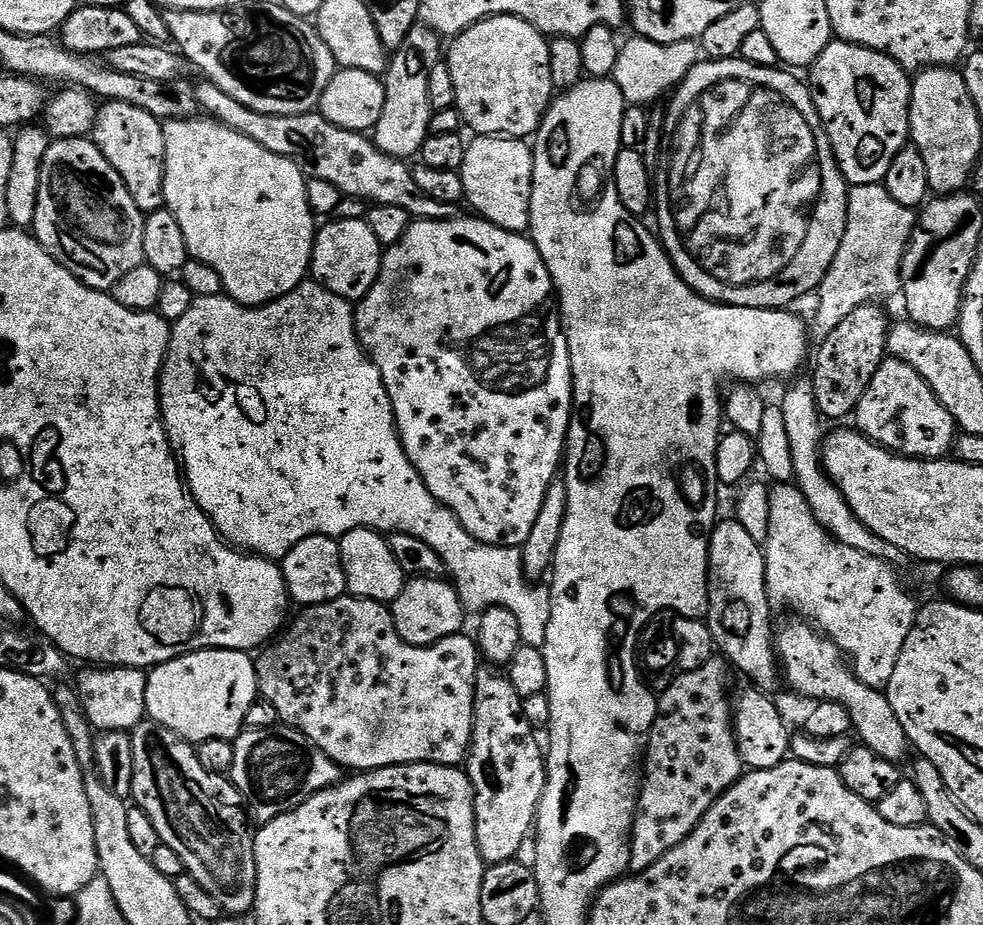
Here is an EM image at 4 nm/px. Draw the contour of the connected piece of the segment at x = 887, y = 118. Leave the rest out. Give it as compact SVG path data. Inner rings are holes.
M833 39L810 65L812 101L832 143L832 152L840 164L840 172L849 185L883 185L897 154L910 140L910 102L912 80L902 65L878 50L863 48L845 40Z

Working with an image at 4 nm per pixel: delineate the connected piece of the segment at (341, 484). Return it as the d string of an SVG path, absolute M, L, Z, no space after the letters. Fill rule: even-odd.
M315 282L299 284L290 294L271 300L268 304L261 304L258 308L248 308L227 294L197 296L193 299L190 310L186 310L182 318L174 321L171 330L172 341L168 343L168 356L164 360L164 371L160 374L160 413L164 415L164 429L168 432L173 449L178 453L187 491L228 544L241 552L280 562L290 550L294 550L294 546L298 546L298 542L302 542L302 538L311 536L339 538L355 528L370 528L381 534L412 536L426 542L426 546L430 546L430 550L434 550L442 558L445 573L450 577L461 604L469 613L483 614L488 608L505 608L510 614L514 614L514 618L518 618L521 641L543 649L546 626L550 624L549 589L537 586L524 575L520 549L499 548L475 540L461 526L455 514L445 504L439 504L428 487L421 482L416 468L409 462L403 446L400 445L392 404L380 372L360 342L360 335L356 332L356 313L349 301Z

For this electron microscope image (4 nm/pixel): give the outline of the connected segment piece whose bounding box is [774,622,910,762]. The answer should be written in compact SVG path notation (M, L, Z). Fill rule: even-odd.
M797 623L786 625L774 636L778 663L786 684L788 680L789 686L798 695L809 696L812 702L833 700L846 706L855 735L860 735L859 743L863 747L878 754L878 758L893 762L903 761L903 756L910 752L908 735L902 722L898 722L898 714L894 714L894 706L890 706L887 695L864 685L850 667L844 652L821 631L811 623Z

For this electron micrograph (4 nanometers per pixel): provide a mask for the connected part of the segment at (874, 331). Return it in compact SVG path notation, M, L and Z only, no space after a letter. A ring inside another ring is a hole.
M876 302L867 304L866 306L858 306L858 310L854 310L854 314L849 314L838 325L838 330L834 330L834 334L830 334L830 338L819 341L817 348L820 349L817 352L815 349L814 352L816 365L812 368L810 387L816 399L816 409L820 411L821 417L828 419L829 416L832 420L840 420L843 416L851 417L855 413L862 394L866 394L866 390L870 386L870 382L874 378L878 366L886 358L890 319L888 320L887 314L880 308L883 307Z

